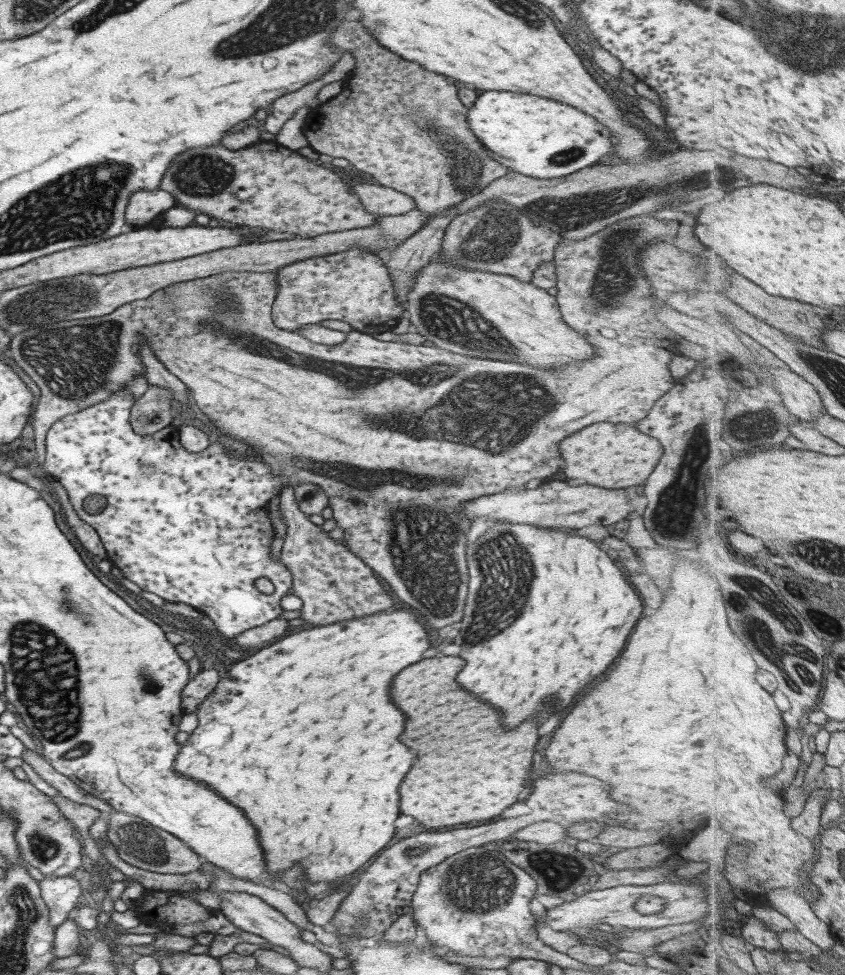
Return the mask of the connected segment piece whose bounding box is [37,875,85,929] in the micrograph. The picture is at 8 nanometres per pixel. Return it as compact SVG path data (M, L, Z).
M72 876L45 877L38 882L40 897L48 910L48 923L55 929L77 906L81 894L81 885Z

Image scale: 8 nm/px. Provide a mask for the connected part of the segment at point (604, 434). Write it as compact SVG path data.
M591 424L561 440L561 458L565 462L563 474L567 478L581 478L585 484L601 488L627 488L641 484L661 456L657 440L637 432L627 424Z

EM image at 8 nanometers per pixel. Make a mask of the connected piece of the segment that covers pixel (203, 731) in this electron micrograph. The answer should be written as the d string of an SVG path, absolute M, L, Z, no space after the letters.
M391 608L390 610L391 612L387 610L387 612L381 611L379 614L361 617L361 620L350 619L327 624L327 626L316 625L311 629L303 629L277 639L246 659L231 664L231 669L226 672L227 676L217 682L215 689L198 704L195 710L198 725L191 733L188 733L187 742L179 748L179 754L174 758L172 769L181 776L189 776L191 780L205 782L223 800L229 800L229 804L235 804L237 808L245 812L245 818L257 830L257 838L265 856L265 868L269 868L269 874L277 874L293 864L299 864L303 872L307 872L309 882L335 882L337 878L347 876L355 872L359 866L363 866L371 856L375 856L381 848L385 848L393 836L395 818L399 814L397 786L401 778L405 776L405 772L409 770L413 754L409 752L409 748L397 742L397 736L403 730L405 720L401 712L389 702L387 684L399 670L421 660L421 654L433 646L429 645L427 632L408 608L406 610Z

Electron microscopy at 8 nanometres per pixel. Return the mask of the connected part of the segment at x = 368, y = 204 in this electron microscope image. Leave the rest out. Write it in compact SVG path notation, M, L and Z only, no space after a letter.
M359 183L352 186L365 212L379 215L400 215L416 208L411 196L383 185Z

